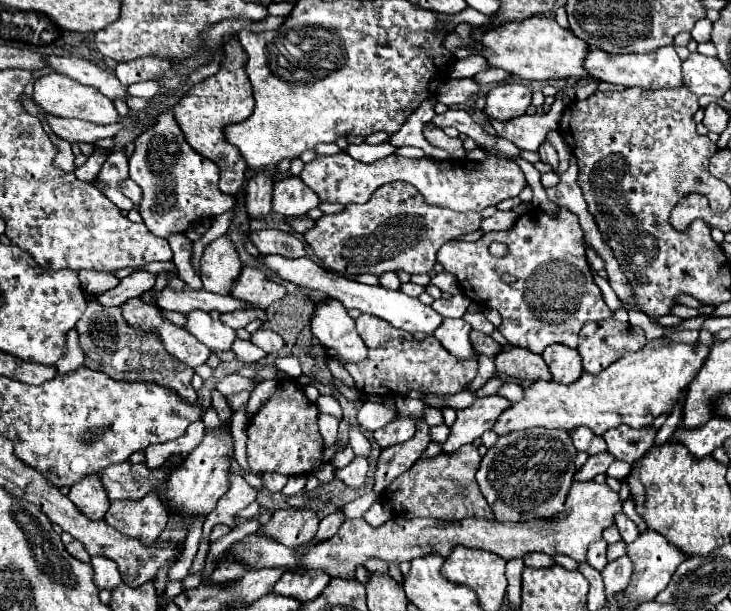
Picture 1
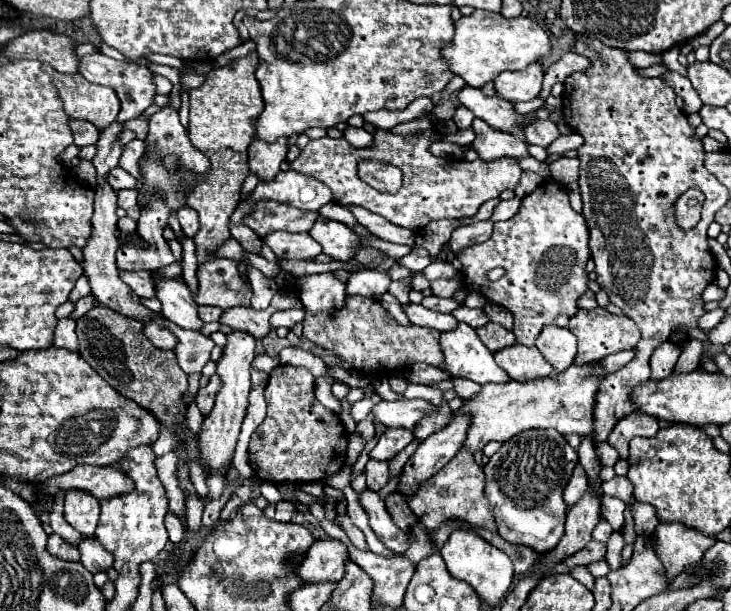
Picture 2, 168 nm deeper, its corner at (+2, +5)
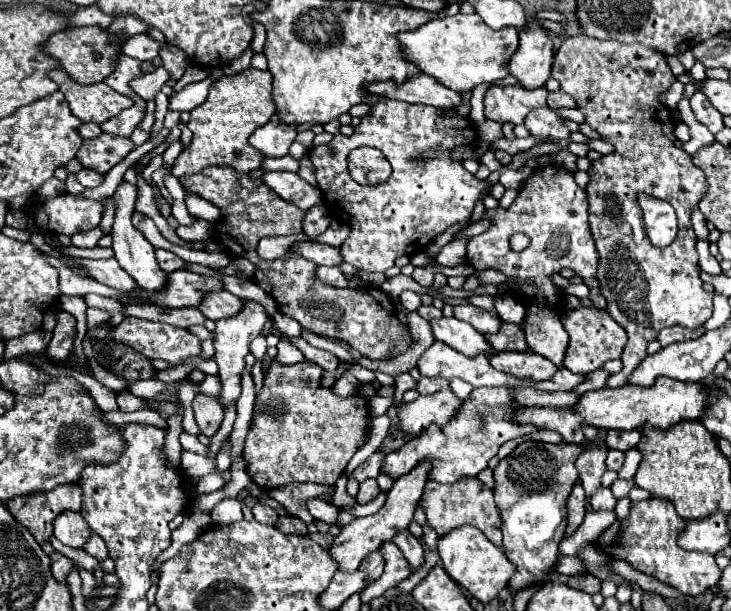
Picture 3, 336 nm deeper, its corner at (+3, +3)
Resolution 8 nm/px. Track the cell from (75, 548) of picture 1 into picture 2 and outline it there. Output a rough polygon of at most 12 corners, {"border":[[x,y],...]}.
{"border":[[57,534],[49,538],[47,550],[59,560],[77,562],[79,550]]}

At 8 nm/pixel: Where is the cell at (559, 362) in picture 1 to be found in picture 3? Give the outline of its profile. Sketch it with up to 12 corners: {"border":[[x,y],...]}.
{"border":[[528,306],[532,352],[562,366],[568,334],[556,310]]}

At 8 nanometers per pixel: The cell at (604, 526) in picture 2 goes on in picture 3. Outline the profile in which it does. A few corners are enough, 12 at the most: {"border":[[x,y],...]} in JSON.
{"border":[[614,512],[586,514],[582,526],[562,540],[560,554],[578,554],[616,520]]}

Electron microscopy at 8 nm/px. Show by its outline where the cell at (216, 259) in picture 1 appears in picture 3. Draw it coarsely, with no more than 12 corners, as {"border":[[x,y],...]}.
{"border":[[272,74],[222,76],[190,112],[170,174],[238,174],[264,156],[248,136],[276,112]]}

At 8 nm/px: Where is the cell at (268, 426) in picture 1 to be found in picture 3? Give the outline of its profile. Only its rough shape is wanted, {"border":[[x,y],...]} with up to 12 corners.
{"border":[[274,362],[244,442],[262,490],[334,486],[366,402]]}

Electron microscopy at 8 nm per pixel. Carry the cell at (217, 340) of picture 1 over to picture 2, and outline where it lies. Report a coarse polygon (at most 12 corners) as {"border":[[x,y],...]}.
{"border":[[151,270],[161,314],[181,328],[199,330],[189,288]]}

